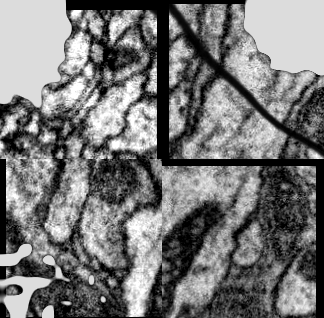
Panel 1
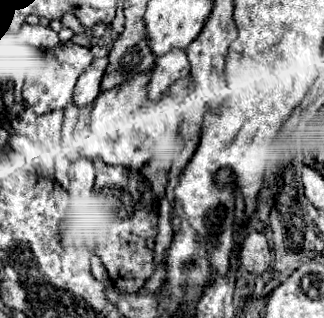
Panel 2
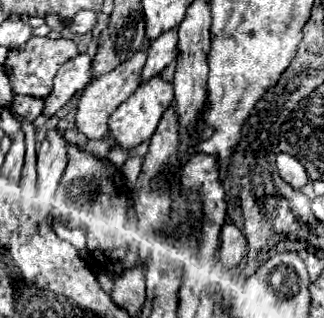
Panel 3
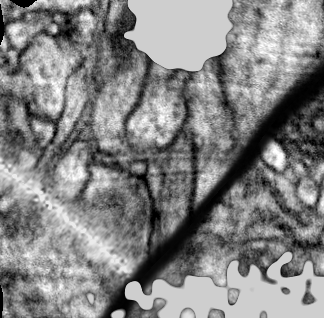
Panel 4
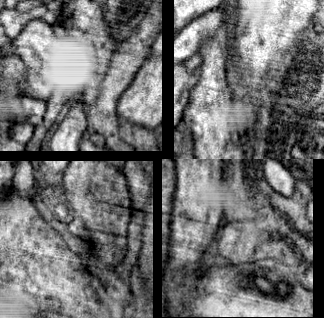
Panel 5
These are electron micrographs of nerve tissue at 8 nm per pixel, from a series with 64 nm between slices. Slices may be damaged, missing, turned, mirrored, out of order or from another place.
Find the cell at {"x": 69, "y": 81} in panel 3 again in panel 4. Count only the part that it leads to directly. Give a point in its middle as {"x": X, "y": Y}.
{"x": 76, "y": 88}

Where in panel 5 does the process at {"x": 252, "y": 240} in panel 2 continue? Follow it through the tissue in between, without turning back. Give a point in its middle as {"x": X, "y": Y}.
{"x": 241, "y": 239}

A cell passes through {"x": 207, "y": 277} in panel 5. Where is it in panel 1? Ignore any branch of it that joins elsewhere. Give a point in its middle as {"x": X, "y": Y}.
{"x": 301, "y": 292}

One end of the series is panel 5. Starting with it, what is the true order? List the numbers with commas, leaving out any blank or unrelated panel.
5, 4, 3, 2, 1

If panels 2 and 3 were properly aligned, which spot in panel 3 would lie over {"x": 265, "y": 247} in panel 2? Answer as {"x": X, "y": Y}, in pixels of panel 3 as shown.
{"x": 239, "y": 237}

